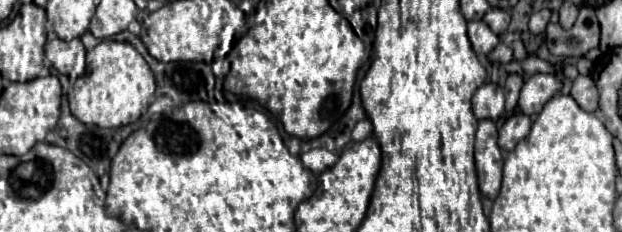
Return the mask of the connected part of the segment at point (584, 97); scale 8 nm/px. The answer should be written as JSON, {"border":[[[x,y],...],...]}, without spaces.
{"border":[[[577,76],[571,88],[571,96],[585,112],[595,112],[599,108],[599,94],[591,76]]]}

